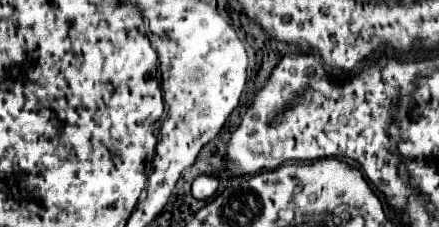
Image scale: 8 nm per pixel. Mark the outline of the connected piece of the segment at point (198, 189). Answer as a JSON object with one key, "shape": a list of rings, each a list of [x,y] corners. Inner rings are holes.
{"shape":[[[201,174],[201,176],[197,176],[193,180],[193,198],[197,198],[197,200],[209,200],[217,192],[217,186],[219,186],[217,178]]]}

